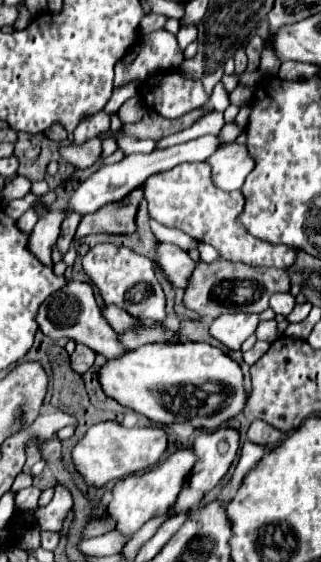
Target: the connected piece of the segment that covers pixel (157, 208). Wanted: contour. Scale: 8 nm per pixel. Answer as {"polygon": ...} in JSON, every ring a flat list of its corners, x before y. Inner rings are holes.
{"polygon":[[184,163,180,167,174,167,172,171,166,171,166,173,160,173,160,175,152,175,152,177,148,177,144,181,142,191,144,191,144,199,148,203,150,217,154,217,158,223,162,223,166,227,176,227,176,229,188,233,198,243,212,245,220,253,220,257,226,259,226,261,244,263,244,265,252,265,252,267,280,267,280,269,288,269,296,261,296,249,292,249,288,245,264,243,264,241,252,237,244,229,244,225,238,221,238,215,244,209,244,195,240,191,222,191,222,189,218,189,212,183,210,165,208,163]]}

